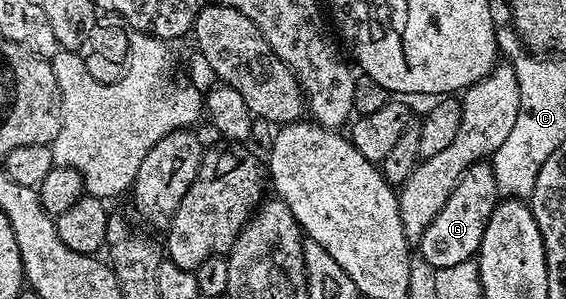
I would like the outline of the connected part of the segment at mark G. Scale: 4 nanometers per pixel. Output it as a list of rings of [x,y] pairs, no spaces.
[[[486,161],[472,164],[460,177],[456,189],[452,189],[452,197],[444,201],[444,209],[432,217],[432,225],[428,225],[422,238],[417,240],[416,247],[422,250],[423,261],[430,269],[437,269],[474,259],[482,244],[484,229],[488,229],[488,221],[499,202],[500,192],[493,166]]]

